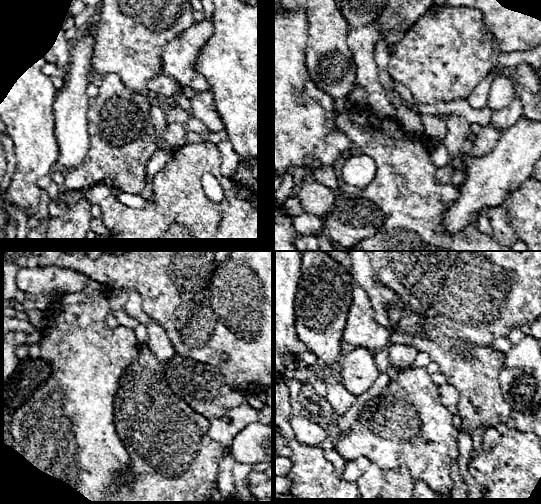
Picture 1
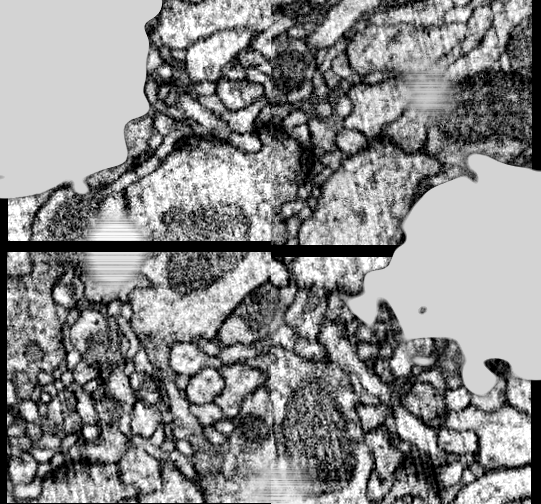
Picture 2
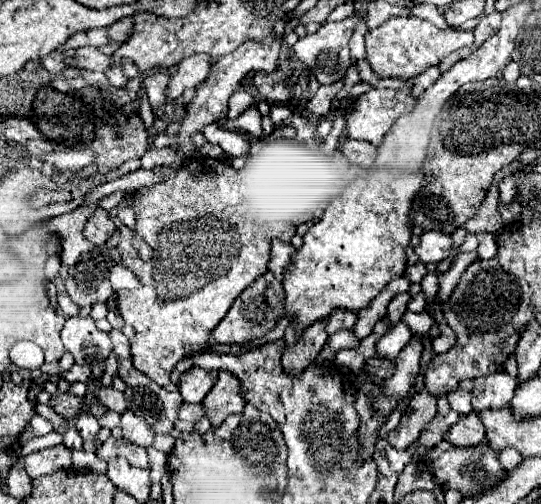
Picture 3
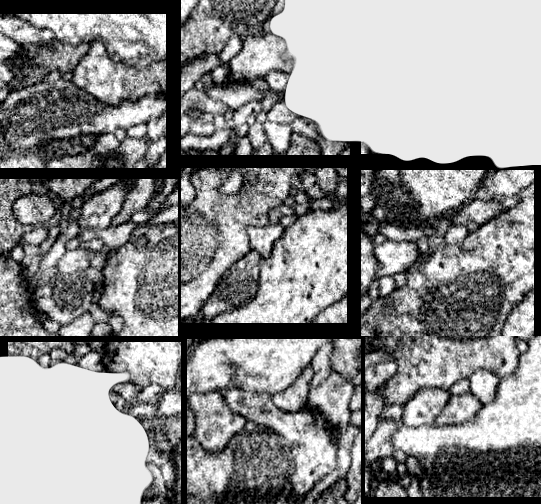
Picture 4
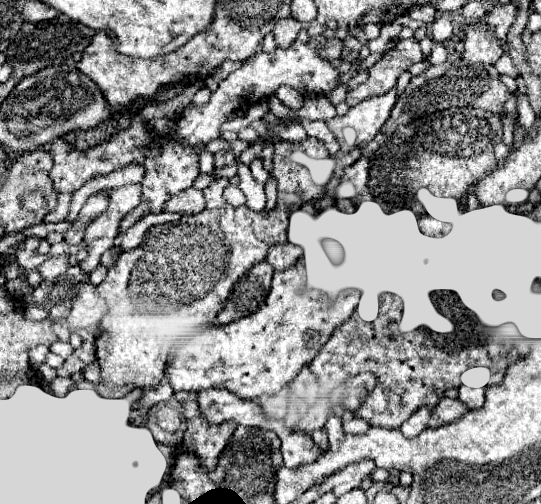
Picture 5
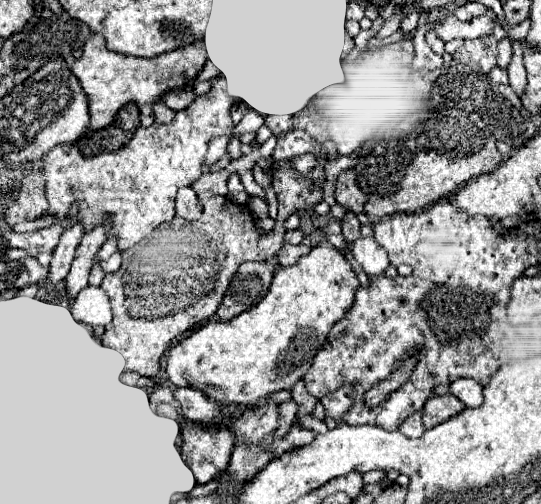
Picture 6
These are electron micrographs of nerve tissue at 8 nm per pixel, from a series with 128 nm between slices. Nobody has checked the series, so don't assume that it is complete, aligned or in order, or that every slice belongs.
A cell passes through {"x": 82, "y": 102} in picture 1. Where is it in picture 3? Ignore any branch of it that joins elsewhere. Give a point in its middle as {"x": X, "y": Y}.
{"x": 193, "y": 70}

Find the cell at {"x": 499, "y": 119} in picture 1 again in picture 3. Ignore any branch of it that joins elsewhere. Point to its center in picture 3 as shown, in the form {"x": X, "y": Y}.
{"x": 460, "y": 400}

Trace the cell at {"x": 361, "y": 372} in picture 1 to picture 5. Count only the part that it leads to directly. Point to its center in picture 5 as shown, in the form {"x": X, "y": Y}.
{"x": 255, "y": 356}

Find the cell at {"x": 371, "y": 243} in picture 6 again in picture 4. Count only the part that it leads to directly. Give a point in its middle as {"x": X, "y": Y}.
{"x": 395, "y": 257}

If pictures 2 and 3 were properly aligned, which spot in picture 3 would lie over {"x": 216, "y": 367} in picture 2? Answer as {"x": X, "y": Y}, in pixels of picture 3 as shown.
{"x": 209, "y": 368}

